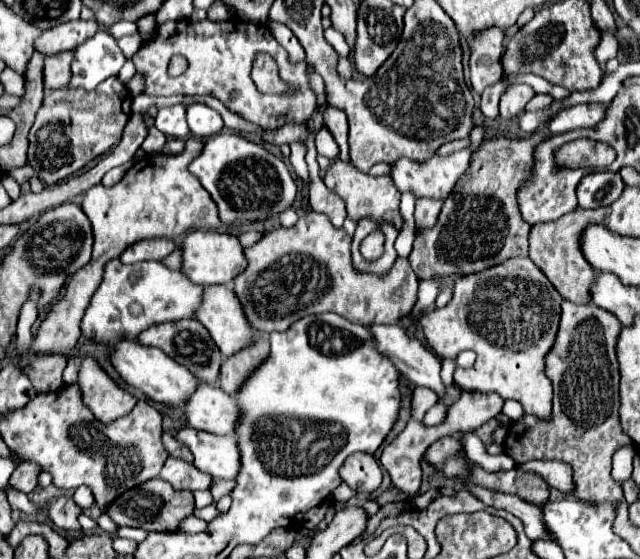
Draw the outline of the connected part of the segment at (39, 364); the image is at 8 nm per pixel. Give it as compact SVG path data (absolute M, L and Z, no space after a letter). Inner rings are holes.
M42 356L34 360L34 368L30 372L30 380L38 392L52 392L56 388L64 386L62 372L66 368L66 358L64 356Z

